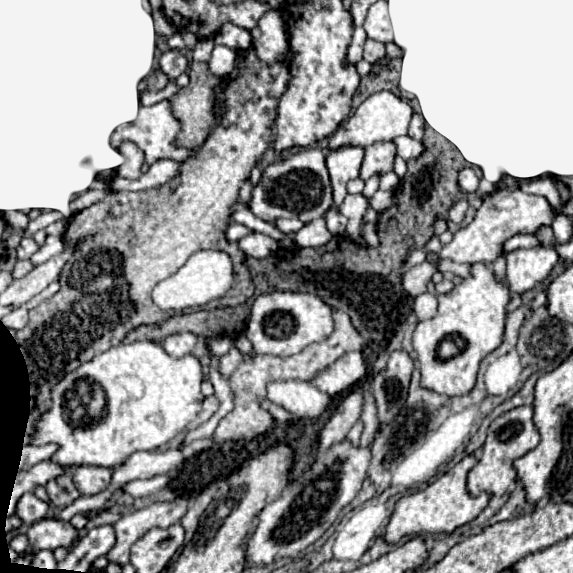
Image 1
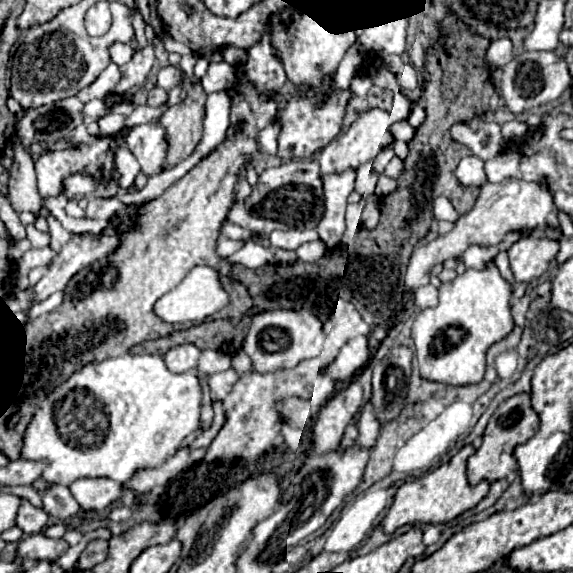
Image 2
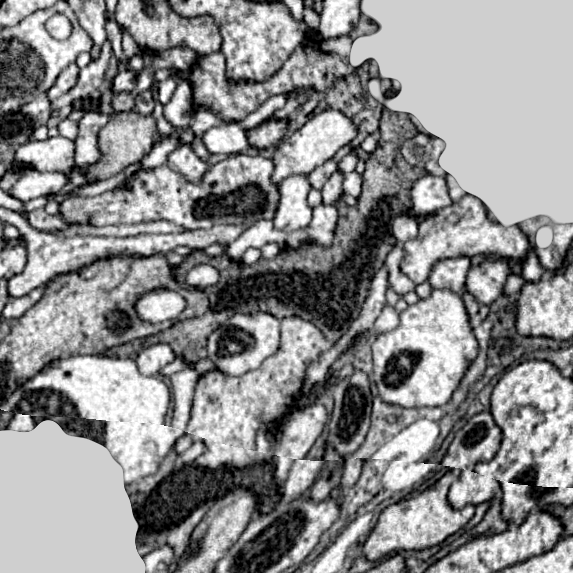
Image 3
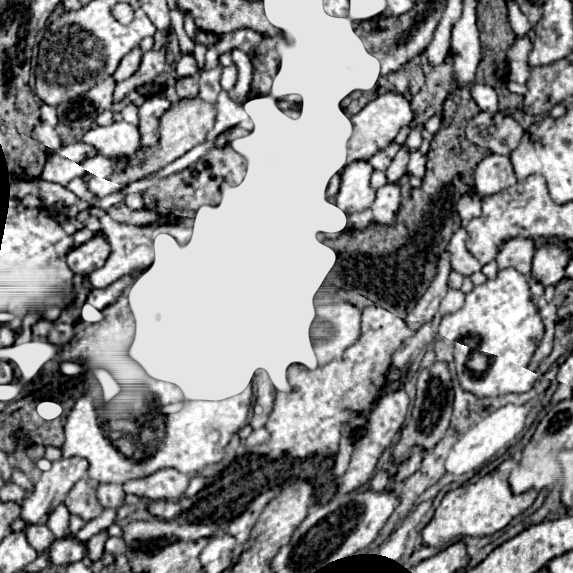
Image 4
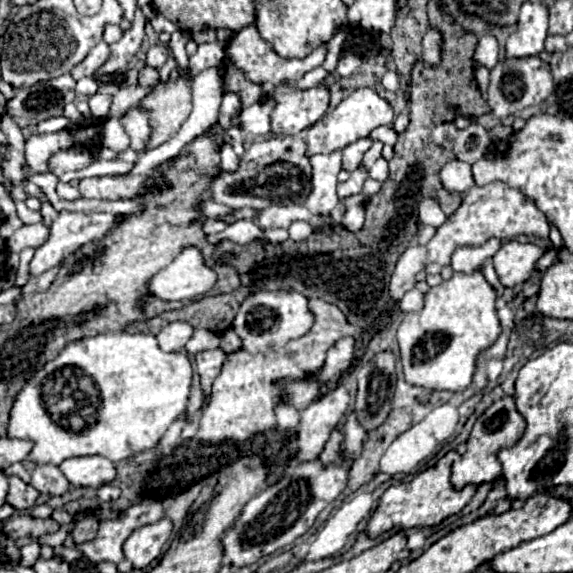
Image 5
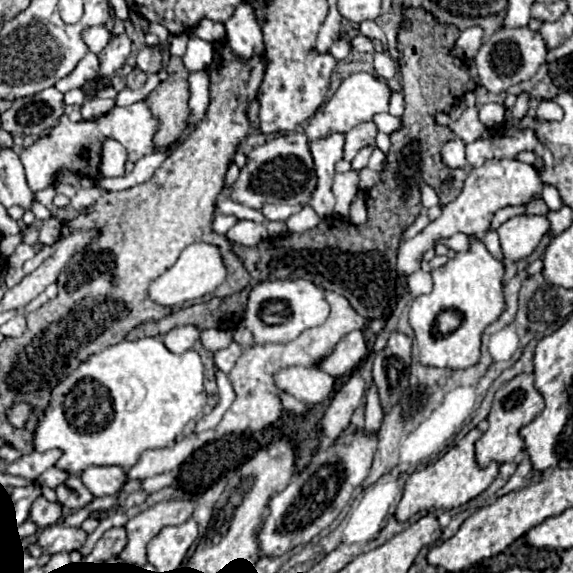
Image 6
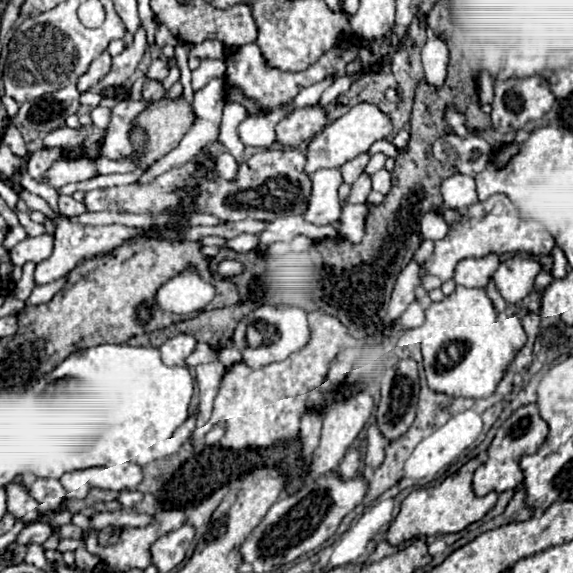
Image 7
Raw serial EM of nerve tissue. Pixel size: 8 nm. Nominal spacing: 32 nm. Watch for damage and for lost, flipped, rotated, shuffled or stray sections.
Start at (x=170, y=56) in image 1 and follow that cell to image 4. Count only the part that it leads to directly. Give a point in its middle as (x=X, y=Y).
(x=186, y=66)

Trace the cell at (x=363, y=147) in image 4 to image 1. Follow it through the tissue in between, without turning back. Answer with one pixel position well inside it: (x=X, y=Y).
(x=383, y=117)

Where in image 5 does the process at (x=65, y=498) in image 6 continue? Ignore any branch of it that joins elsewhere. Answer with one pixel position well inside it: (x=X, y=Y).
(x=47, y=480)

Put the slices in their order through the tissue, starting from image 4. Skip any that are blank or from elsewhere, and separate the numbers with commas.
4, 3, 7, 5, 2, 6, 1

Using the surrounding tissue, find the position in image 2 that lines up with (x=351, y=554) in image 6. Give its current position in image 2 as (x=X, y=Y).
(x=336, y=560)

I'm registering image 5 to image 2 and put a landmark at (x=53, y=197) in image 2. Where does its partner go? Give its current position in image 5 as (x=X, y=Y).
(x=42, y=176)

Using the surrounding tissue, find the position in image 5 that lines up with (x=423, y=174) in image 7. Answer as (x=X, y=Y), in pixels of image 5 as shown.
(x=421, y=160)

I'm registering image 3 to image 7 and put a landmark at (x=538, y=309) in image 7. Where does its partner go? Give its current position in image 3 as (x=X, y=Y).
(x=511, y=308)

